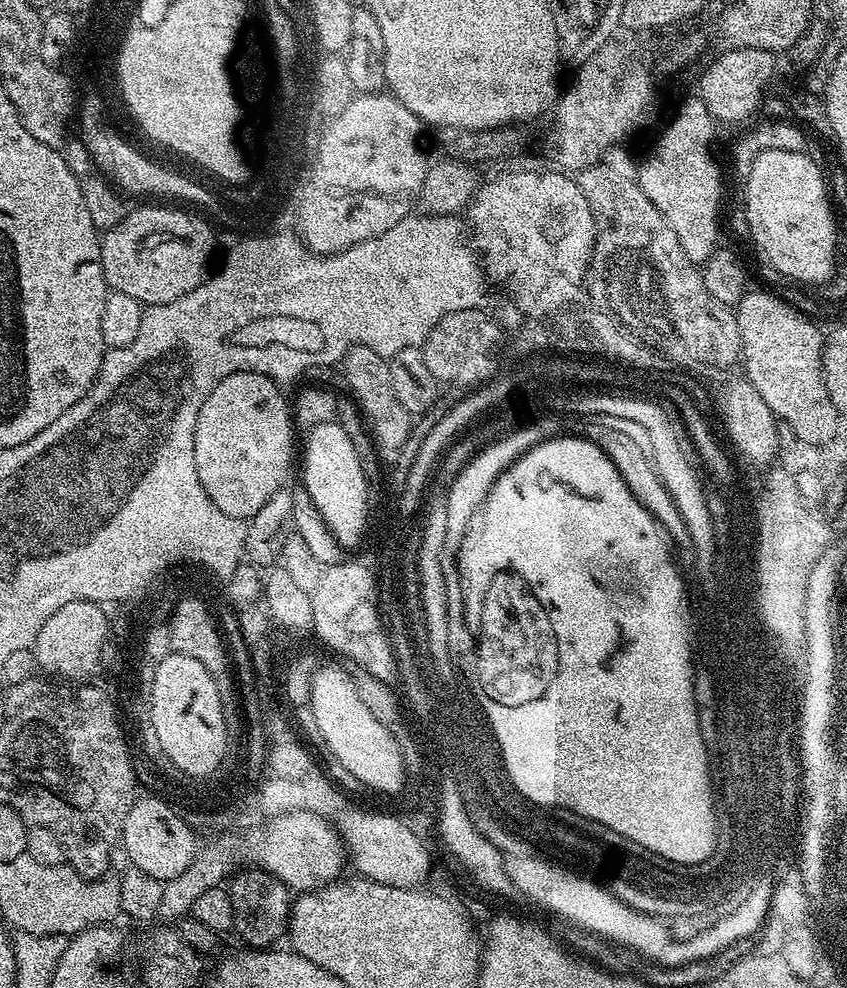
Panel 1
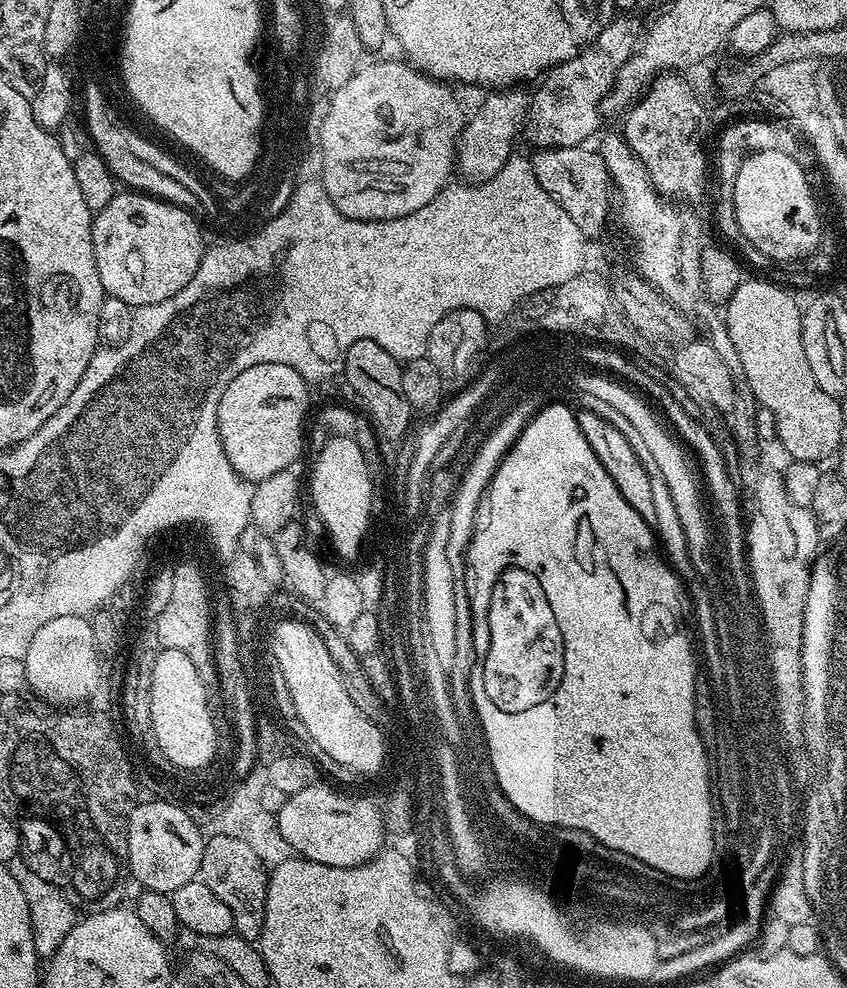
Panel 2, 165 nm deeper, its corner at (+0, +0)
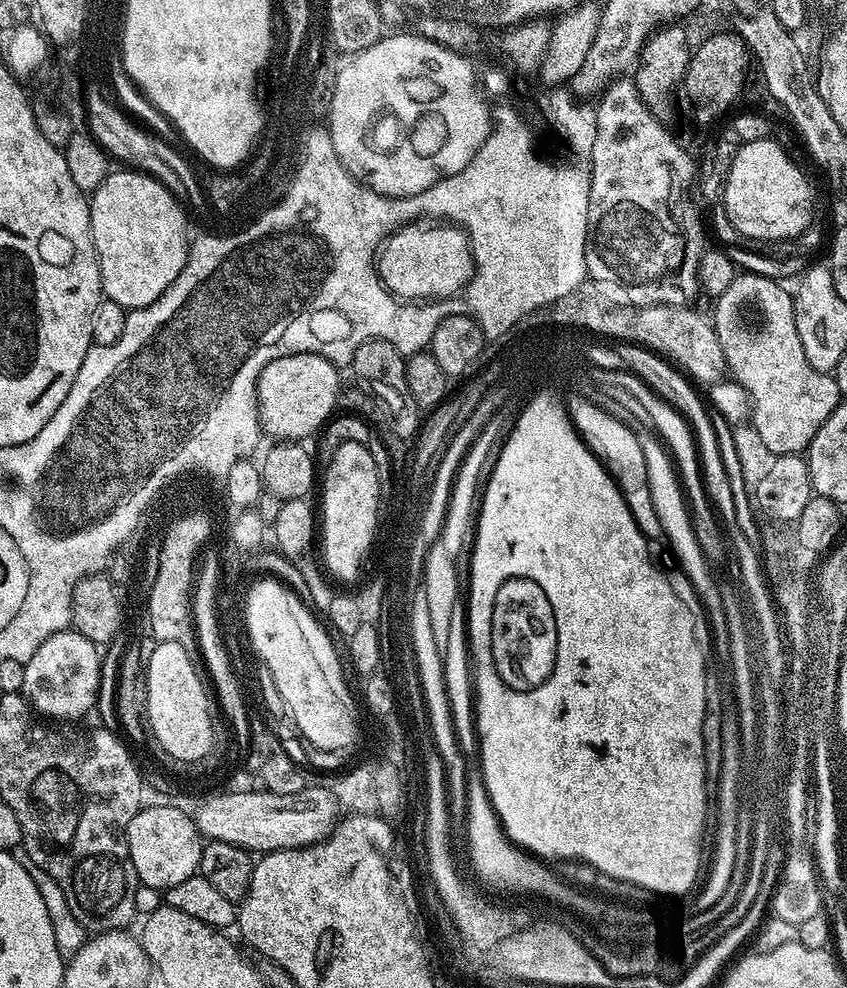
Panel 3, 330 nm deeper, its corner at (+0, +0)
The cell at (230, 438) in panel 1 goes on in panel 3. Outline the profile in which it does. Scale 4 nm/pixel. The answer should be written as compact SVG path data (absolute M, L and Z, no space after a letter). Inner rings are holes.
M294 354L269 362L256 380L256 415L263 435L273 436L276 442L304 442L307 436L315 437L333 415L332 407L340 392L336 372L337 365L318 354Z

